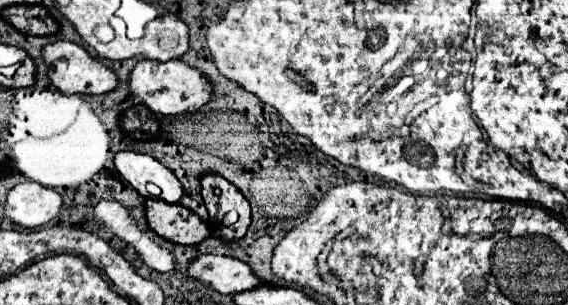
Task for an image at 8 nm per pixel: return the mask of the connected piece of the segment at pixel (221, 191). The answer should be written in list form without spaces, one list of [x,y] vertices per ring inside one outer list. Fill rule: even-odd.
[[[203,175],[201,189],[209,211],[209,223],[217,225],[227,243],[243,239],[251,225],[251,207],[241,191],[219,175]],[[233,209],[239,213],[239,219],[233,225],[223,225],[223,217]]]

